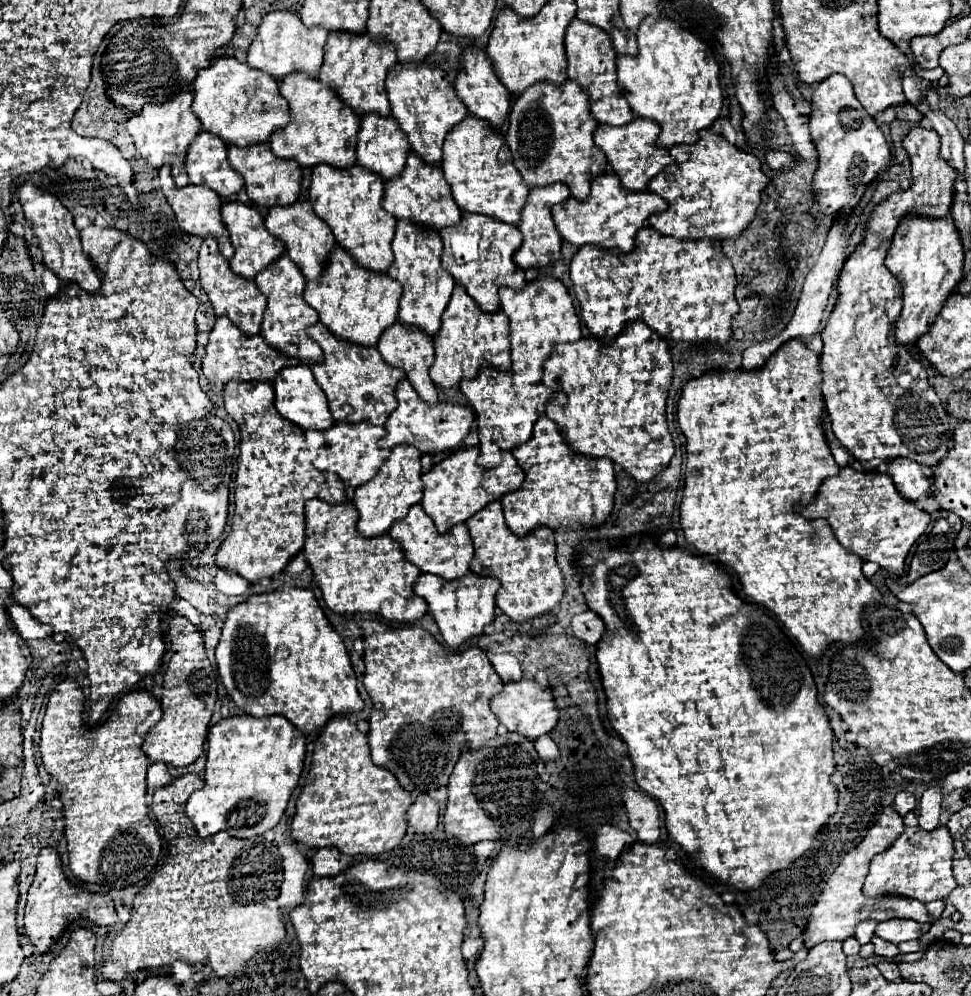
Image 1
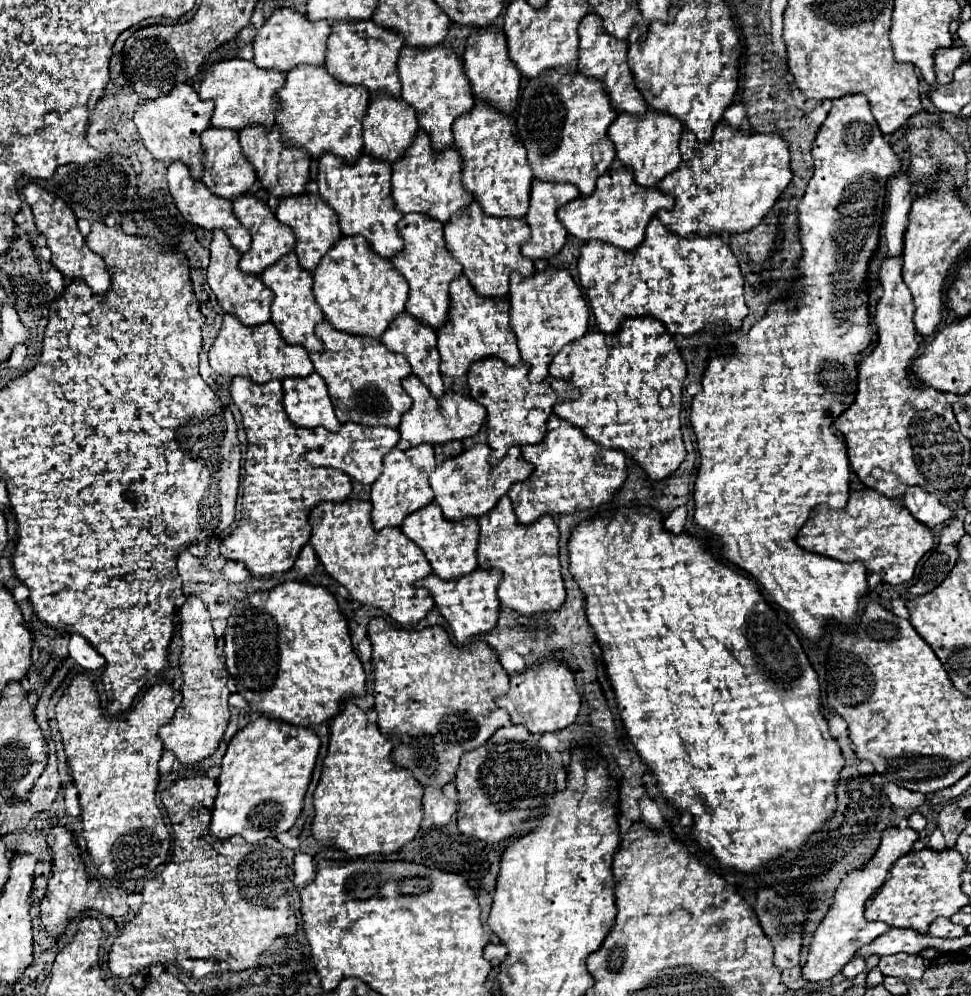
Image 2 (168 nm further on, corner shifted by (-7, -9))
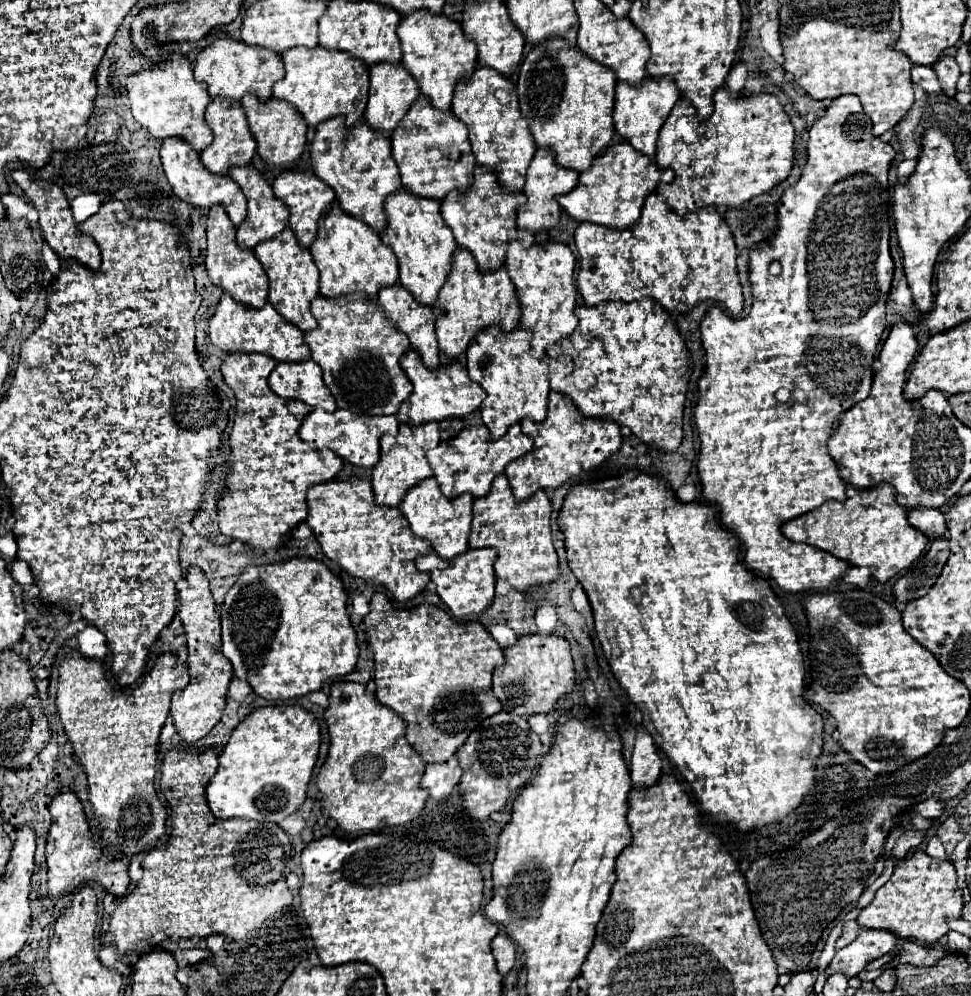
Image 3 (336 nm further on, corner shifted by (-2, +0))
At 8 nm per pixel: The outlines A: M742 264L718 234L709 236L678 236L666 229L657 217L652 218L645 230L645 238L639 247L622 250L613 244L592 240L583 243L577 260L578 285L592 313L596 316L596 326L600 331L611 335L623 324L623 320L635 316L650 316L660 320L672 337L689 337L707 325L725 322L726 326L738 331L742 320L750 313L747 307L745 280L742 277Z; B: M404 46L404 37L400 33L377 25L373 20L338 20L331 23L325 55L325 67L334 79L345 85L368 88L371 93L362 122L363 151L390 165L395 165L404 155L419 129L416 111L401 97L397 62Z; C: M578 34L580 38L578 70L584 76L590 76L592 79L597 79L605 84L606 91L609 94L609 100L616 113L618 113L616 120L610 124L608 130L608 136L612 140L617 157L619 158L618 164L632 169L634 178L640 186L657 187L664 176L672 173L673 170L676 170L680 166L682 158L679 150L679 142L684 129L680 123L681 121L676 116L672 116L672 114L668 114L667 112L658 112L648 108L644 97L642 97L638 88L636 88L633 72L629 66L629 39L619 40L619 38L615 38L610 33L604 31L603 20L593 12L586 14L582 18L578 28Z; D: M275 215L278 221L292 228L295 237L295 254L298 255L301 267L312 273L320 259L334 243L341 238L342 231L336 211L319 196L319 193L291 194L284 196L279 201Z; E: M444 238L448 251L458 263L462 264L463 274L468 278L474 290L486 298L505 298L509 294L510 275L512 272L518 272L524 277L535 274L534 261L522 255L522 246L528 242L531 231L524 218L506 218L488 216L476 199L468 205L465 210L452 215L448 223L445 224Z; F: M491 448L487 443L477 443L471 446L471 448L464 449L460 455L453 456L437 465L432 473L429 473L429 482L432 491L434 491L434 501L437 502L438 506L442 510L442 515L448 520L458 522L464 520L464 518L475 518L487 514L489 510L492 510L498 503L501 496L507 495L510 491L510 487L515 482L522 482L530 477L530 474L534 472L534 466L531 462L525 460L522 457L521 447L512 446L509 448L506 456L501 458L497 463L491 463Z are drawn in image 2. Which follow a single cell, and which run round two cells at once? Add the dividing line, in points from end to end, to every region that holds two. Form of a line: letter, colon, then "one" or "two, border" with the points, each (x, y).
A: one
B: two, border (371, 95), (375, 91), (385, 90), (396, 97), (400, 97)
C: two, border (648, 109), (642, 114), (618, 115)
D: one
E: one
F: one

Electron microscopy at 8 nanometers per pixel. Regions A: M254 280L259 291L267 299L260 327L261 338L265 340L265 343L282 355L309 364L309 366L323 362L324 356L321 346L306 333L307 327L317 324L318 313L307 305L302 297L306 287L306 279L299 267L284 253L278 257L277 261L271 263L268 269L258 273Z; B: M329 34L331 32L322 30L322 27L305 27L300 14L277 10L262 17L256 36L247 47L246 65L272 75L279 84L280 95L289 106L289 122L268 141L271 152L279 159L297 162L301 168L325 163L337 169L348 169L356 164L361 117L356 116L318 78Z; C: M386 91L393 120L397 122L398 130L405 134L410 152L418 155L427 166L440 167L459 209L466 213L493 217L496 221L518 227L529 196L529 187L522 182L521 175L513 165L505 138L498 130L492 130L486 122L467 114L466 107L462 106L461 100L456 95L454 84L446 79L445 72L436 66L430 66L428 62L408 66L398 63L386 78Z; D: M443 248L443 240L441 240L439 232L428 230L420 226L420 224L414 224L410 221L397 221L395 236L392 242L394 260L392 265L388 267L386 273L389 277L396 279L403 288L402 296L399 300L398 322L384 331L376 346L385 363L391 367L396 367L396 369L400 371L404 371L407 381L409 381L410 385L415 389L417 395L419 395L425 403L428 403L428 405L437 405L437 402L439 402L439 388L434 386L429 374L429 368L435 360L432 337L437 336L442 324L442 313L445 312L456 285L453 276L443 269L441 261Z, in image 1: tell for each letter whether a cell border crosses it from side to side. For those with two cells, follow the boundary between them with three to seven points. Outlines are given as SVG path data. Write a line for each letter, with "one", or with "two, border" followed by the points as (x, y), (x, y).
A: one
B: two, border (317, 78), (308, 77), (304, 73), (291, 73), (278, 82)
C: two, border (467, 116), (455, 124), (444, 138), (440, 166)
D: two, border (397, 322), (403, 326), (415, 326), (431, 338)

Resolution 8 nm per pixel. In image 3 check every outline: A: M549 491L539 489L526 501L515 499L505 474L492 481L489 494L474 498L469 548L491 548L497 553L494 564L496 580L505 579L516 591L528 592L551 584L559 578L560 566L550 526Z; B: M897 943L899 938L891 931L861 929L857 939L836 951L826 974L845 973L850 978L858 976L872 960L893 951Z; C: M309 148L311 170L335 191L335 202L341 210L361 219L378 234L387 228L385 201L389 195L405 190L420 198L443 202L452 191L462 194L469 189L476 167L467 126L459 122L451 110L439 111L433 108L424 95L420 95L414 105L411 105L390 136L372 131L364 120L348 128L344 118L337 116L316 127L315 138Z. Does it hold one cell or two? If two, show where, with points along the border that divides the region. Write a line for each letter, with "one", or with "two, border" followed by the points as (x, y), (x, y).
A: one
B: one
C: two, border (390, 136), (390, 153), (398, 169), (399, 182), (402, 185), (402, 189)

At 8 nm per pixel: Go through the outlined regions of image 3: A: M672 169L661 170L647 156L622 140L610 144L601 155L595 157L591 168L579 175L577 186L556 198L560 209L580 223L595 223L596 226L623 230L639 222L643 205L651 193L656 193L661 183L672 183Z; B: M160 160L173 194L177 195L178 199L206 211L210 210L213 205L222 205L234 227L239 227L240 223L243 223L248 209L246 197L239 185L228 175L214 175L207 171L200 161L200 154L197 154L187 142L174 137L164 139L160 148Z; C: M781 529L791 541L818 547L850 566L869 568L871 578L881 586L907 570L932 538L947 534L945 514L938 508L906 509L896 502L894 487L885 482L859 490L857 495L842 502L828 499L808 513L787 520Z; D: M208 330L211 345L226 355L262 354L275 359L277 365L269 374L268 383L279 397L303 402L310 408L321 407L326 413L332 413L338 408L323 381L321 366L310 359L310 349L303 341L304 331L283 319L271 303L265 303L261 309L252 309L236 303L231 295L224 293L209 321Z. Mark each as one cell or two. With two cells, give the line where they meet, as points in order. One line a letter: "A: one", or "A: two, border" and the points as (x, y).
A: one
B: one
C: two, border (907, 509), (907, 521), (930, 539)
D: two, border (309, 359), (293, 361), (277, 362)

